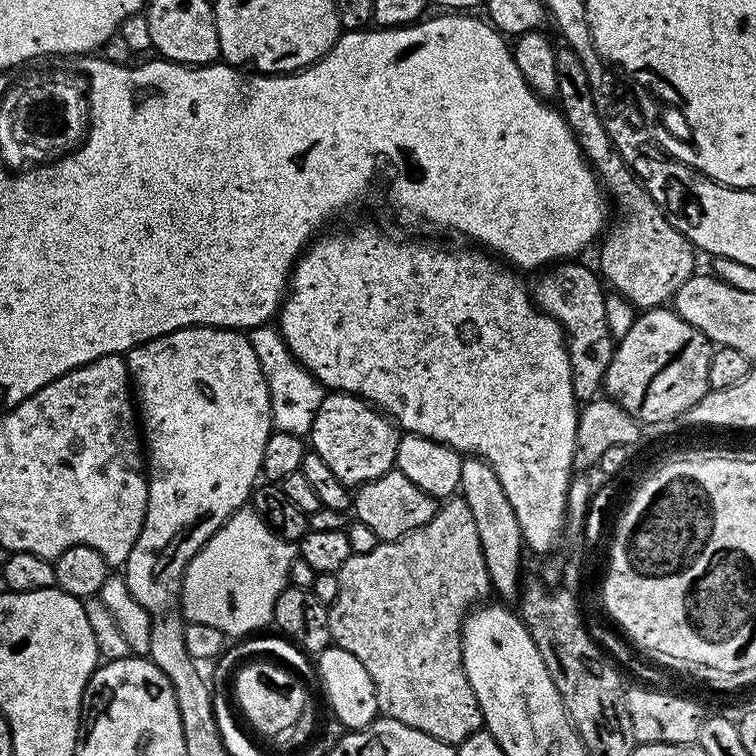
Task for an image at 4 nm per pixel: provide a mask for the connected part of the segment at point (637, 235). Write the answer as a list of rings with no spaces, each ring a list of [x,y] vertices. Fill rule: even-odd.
[[[560,46],[556,49],[556,61],[558,90],[555,99],[560,100],[559,111],[563,112],[568,129],[576,136],[578,146],[584,151],[584,159],[596,173],[611,207],[613,204],[620,215],[616,225],[613,228],[611,225],[603,237],[599,275],[611,291],[622,294],[622,298],[629,300],[638,310],[667,305],[678,289],[690,277],[697,275],[697,249],[681,232],[674,230],[674,226],[670,226],[654,198],[646,194],[640,179],[632,173],[622,154],[618,154],[610,134],[606,134],[606,126],[602,126],[598,118],[590,90],[590,78],[586,78],[586,66],[582,66],[582,58],[578,58],[574,49]]]

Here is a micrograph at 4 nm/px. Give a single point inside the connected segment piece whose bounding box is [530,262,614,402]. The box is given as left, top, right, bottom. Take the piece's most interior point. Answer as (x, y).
(572, 294)

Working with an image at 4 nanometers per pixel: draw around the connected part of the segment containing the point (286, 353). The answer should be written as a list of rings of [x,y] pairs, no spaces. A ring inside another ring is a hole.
[[[271,323],[263,324],[251,329],[247,333],[247,338],[250,346],[254,346],[254,355],[258,357],[258,366],[262,366],[262,374],[266,378],[266,386],[270,394],[270,406],[272,407],[273,429],[277,432],[307,437],[308,431],[314,426],[314,418],[318,415],[318,406],[322,406],[326,395],[324,385],[321,384],[317,376],[310,374],[310,370],[306,370],[306,366],[302,366],[302,362],[298,362],[298,358],[292,356],[291,350],[288,349],[282,338],[279,327],[273,326]]]

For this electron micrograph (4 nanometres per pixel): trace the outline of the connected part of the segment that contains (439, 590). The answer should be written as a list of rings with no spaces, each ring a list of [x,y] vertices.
[[[452,498],[447,501],[448,504],[437,511],[426,526],[422,526],[413,532],[407,532],[402,538],[397,540],[385,540],[370,554],[353,554],[339,570],[340,585],[338,586],[338,598],[330,605],[328,617],[330,618],[330,634],[332,635],[332,644],[342,650],[350,650],[362,666],[366,666],[366,674],[374,678],[374,690],[378,694],[378,706],[380,712],[387,719],[397,720],[414,730],[422,730],[442,742],[458,746],[470,734],[481,731],[484,719],[482,710],[478,706],[478,698],[466,678],[464,669],[464,642],[462,633],[464,631],[464,617],[473,611],[474,606],[479,605],[485,599],[484,595],[489,595],[492,583],[486,570],[486,558],[482,554],[482,542],[478,536],[478,525],[474,522],[474,514],[470,514],[470,506],[466,506],[463,498]]]

